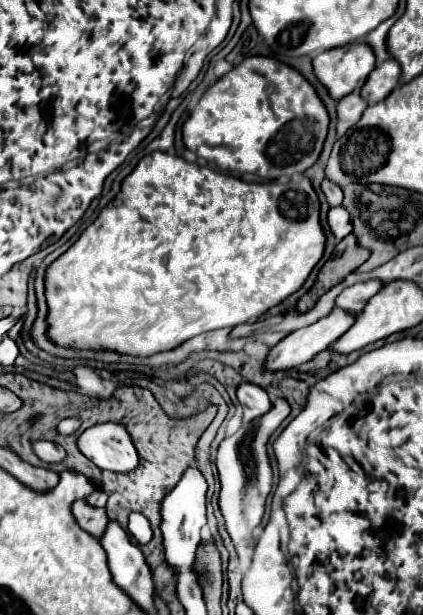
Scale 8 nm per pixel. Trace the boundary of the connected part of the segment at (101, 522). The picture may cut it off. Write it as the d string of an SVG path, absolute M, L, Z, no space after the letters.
M77 500L73 503L71 512L85 532L93 534L95 538L103 536L107 524L109 524L105 508L95 508L88 505L85 500Z

